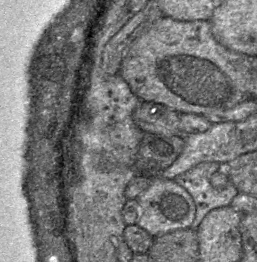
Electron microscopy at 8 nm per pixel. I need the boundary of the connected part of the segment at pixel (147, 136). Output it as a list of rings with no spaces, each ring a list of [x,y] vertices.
[[[145,132],[134,168],[138,174],[159,175],[177,160],[184,147],[184,135],[165,137]]]

